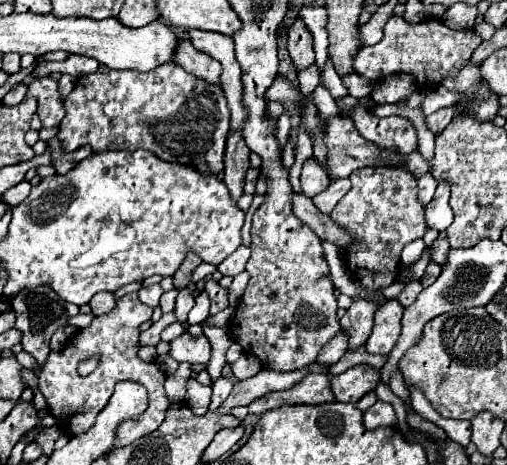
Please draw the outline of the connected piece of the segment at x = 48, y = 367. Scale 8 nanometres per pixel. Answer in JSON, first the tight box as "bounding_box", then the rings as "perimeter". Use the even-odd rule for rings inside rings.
{"bounding_box":[39,294,169,448],"perimeter":[[[125,294],[123,298],[117,300],[117,306],[103,314],[97,316],[91,326],[79,330],[75,336],[71,336],[61,350],[51,352],[45,360],[45,364],[41,366],[39,372],[39,390],[43,392],[47,406],[51,408],[49,414],[53,414],[53,418],[57,420],[57,424],[71,434],[79,434],[85,432],[93,426],[97,414],[103,410],[103,406],[109,402],[109,396],[113,394],[113,388],[117,382],[121,380],[133,380],[139,382],[147,389],[149,408],[139,418],[133,420],[125,420],[119,425],[119,436],[113,444],[113,448],[119,446],[127,446],[133,440],[155,432],[163,418],[165,412],[169,408],[169,400],[165,396],[165,374],[157,368],[157,364],[147,364],[137,356],[139,350],[139,324],[143,324],[145,320],[151,320],[153,308],[149,308],[147,304],[143,304],[137,294]],[[89,358],[99,358],[99,364],[95,368],[95,372],[91,372],[89,376],[81,376],[77,372],[77,366]]]}

